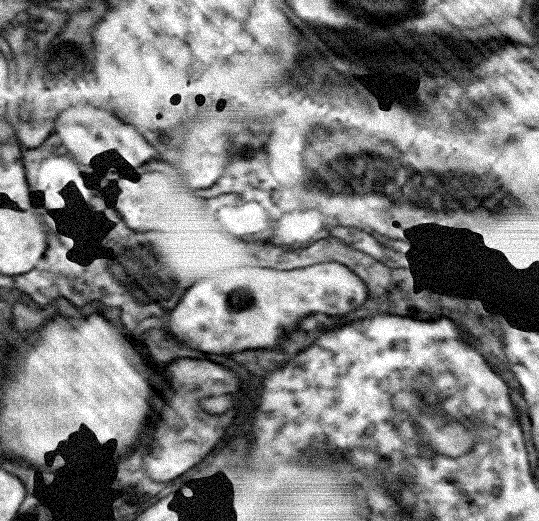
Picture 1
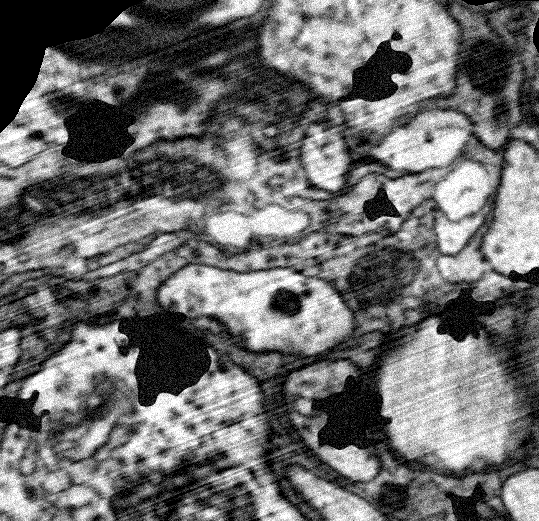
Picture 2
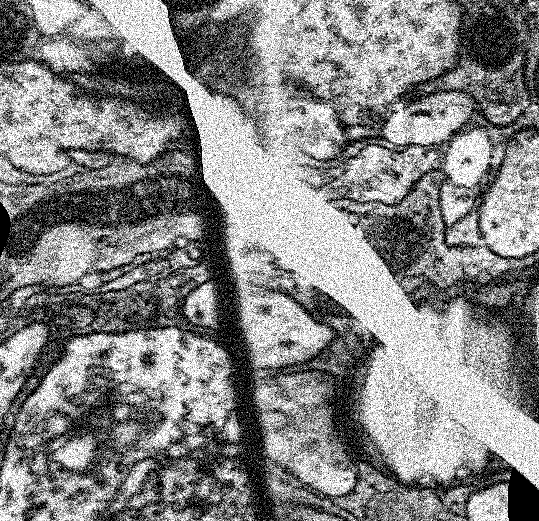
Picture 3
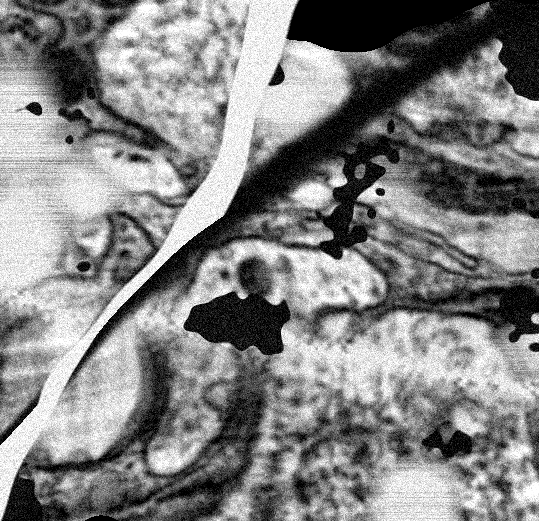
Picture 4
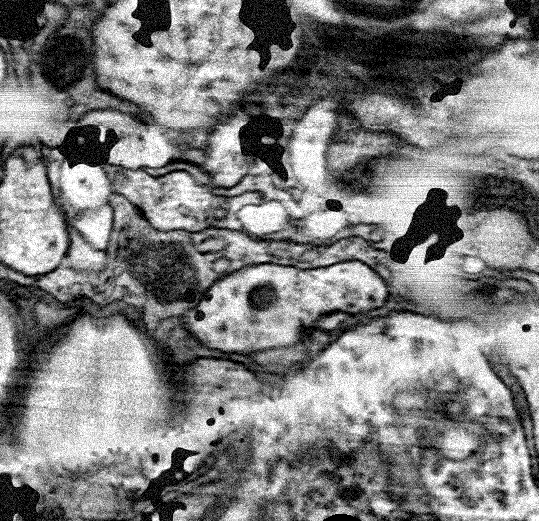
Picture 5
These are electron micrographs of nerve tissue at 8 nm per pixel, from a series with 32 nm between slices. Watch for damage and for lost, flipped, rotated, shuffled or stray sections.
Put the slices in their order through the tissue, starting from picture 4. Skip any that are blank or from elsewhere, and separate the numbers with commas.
4, 3, 5, 1, 2

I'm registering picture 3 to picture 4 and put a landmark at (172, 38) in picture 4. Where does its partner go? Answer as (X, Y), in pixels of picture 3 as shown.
(384, 1)

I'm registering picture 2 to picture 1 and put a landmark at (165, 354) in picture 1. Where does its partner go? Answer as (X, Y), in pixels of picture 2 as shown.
(361, 356)

